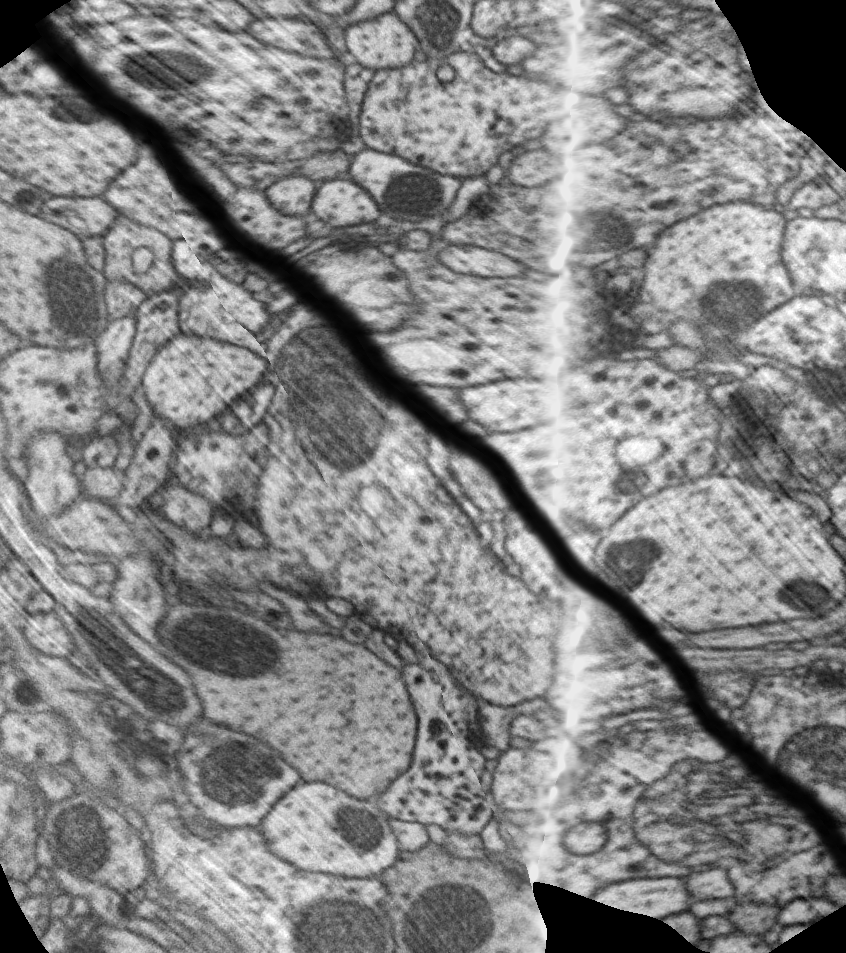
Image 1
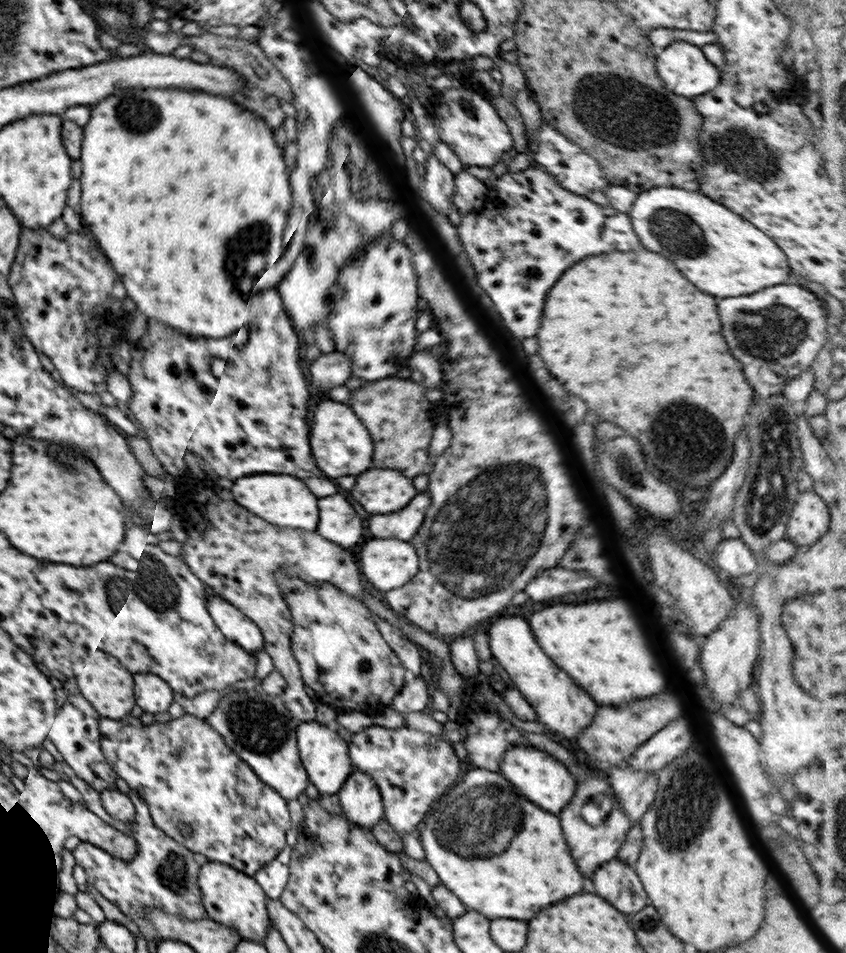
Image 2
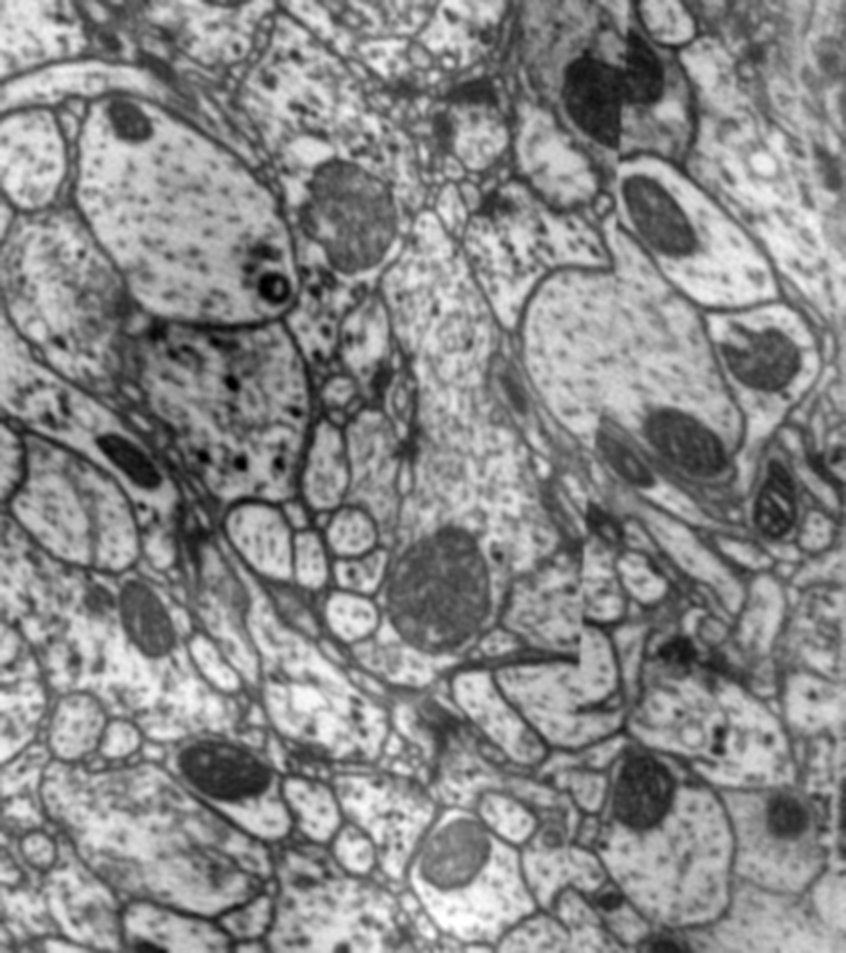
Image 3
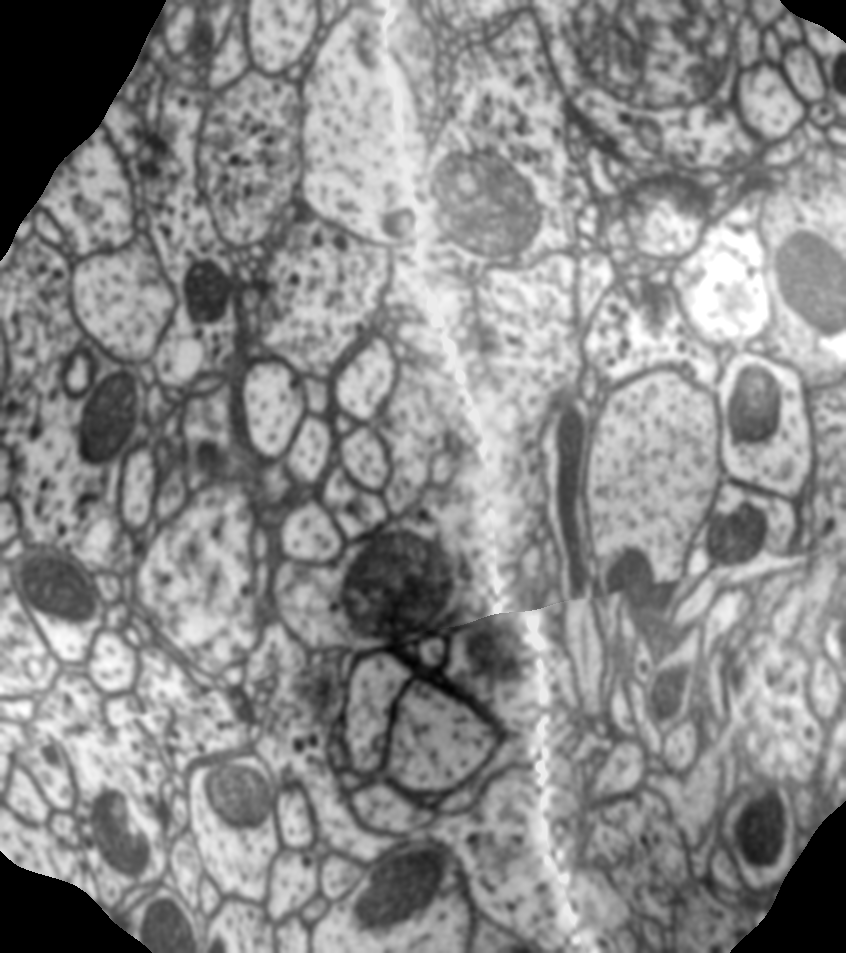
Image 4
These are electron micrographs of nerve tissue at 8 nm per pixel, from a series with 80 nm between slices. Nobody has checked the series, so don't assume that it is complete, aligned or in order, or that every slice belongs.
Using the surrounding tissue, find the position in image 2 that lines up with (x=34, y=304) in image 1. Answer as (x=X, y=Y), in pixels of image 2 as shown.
(x=720, y=831)

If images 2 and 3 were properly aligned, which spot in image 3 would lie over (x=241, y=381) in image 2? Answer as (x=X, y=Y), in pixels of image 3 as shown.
(x=244, y=399)

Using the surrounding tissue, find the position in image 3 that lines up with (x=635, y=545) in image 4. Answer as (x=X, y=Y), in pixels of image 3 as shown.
(x=655, y=400)

